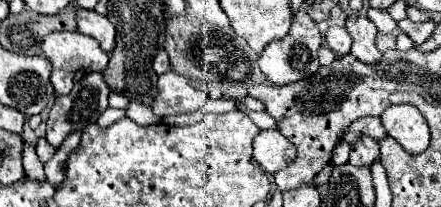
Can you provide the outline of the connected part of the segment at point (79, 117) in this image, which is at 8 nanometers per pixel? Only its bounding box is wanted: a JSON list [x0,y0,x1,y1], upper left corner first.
[45,72,109,148]

